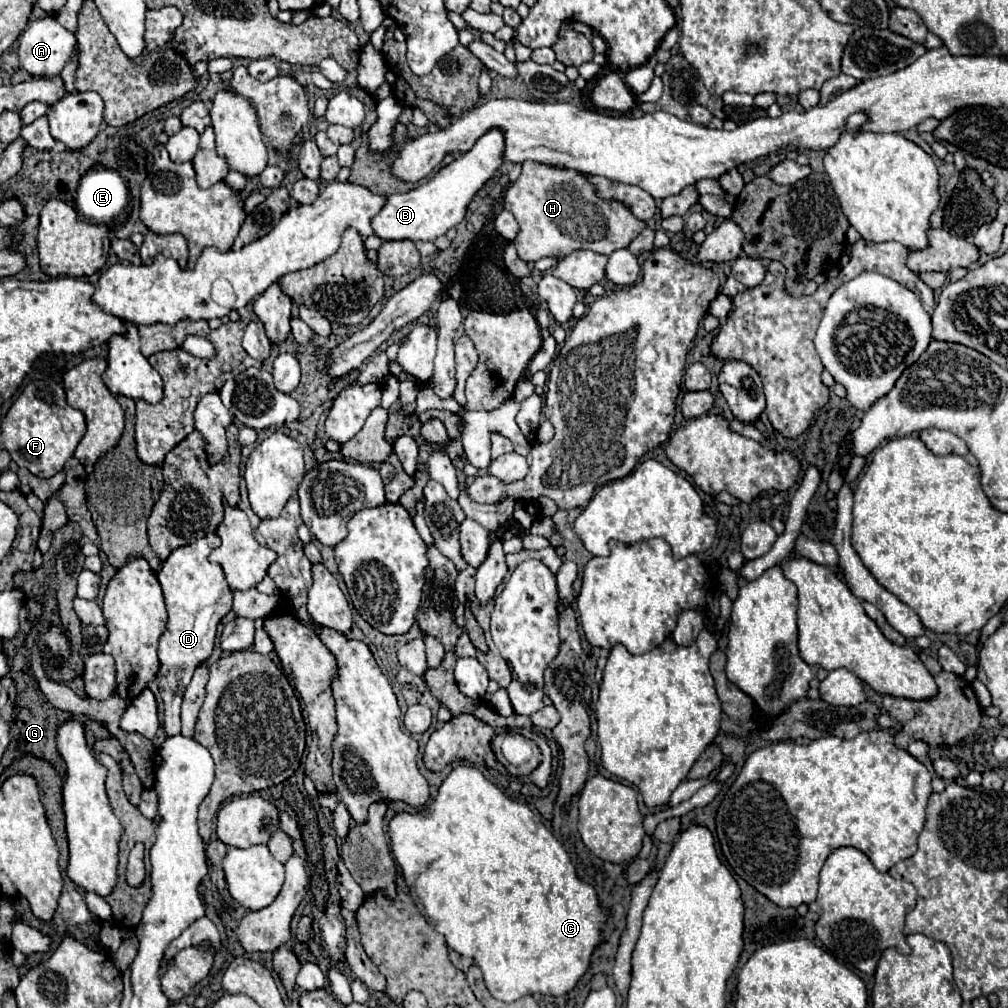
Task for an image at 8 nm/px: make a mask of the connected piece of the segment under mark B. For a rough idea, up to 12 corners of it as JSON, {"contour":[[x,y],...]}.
{"contour":[[493,128],[431,182],[389,196],[381,240],[433,242],[501,164]]}

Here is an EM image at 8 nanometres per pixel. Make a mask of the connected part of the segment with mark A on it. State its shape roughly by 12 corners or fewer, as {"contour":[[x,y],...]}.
{"contour":[[53,16],[27,24],[17,52],[31,76],[57,76],[77,48]]}

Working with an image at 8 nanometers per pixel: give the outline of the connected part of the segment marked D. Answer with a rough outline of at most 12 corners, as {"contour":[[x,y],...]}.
{"contour":[[208,534],[157,572],[169,612],[157,686],[167,736],[233,606]]}

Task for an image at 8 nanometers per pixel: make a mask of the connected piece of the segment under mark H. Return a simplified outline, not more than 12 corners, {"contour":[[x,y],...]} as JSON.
{"contour":[[523,162],[505,210],[527,264],[609,256],[645,226],[581,172]]}

